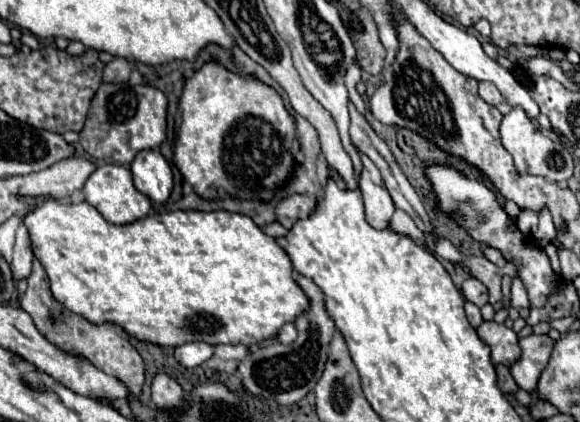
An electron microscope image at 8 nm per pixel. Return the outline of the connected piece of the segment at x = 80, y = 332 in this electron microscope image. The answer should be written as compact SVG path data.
M36 257L32 261L32 273L28 277L28 289L22 295L20 305L26 313L30 313L30 317L34 319L34 325L40 329L42 335L46 335L46 339L50 343L58 345L64 351L70 351L70 353L76 353L76 355L90 359L94 367L102 369L106 375L120 379L130 389L132 395L136 395L136 397L140 395L142 385L144 385L144 363L142 363L142 357L138 355L138 351L120 335L120 331L114 323L94 325L94 323L86 321L84 317L68 311L62 303L58 303L50 293L48 275L46 275L42 263Z

